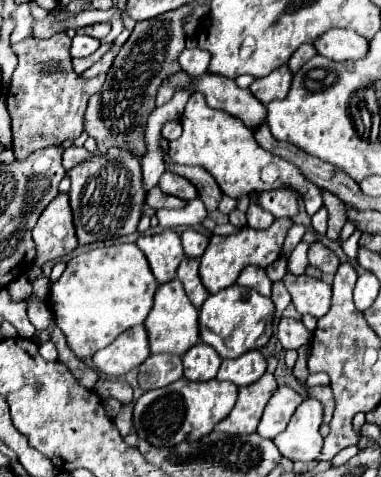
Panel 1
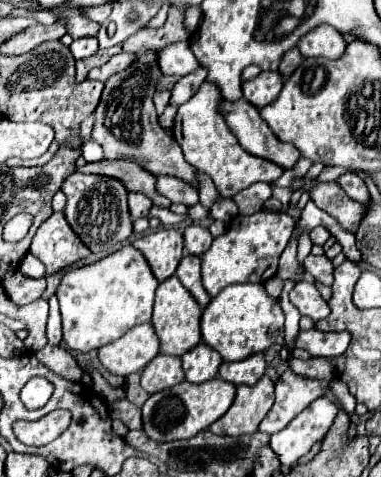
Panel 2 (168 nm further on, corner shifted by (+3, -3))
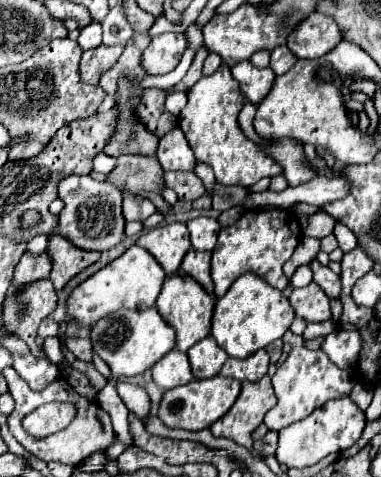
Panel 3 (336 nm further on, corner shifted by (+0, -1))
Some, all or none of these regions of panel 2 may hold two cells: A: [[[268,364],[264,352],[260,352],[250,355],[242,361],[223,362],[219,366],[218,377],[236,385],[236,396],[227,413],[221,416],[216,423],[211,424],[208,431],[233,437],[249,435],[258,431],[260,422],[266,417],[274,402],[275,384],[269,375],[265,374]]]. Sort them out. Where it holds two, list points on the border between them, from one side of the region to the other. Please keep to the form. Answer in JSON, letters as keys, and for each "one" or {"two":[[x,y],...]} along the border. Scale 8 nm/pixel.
{"A":{"two":[[264,374],[253,384],[242,383],[236,386]]}}

